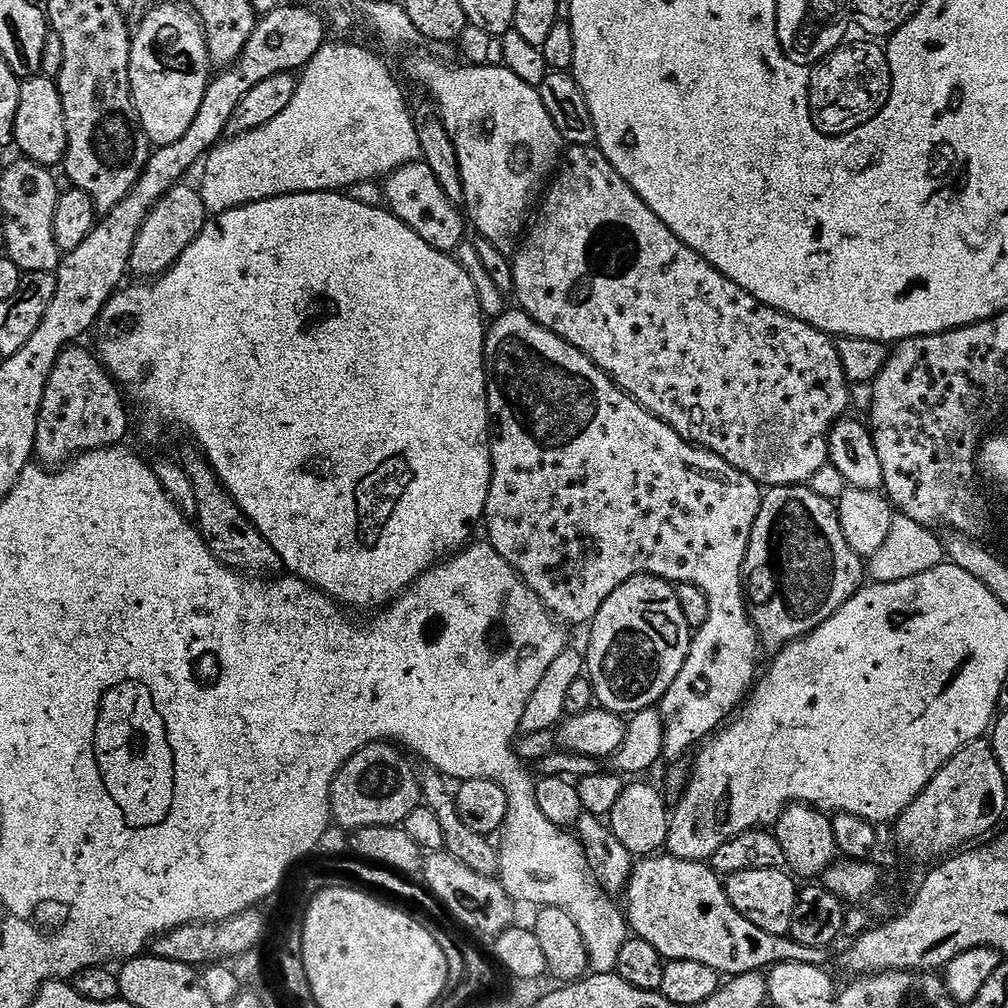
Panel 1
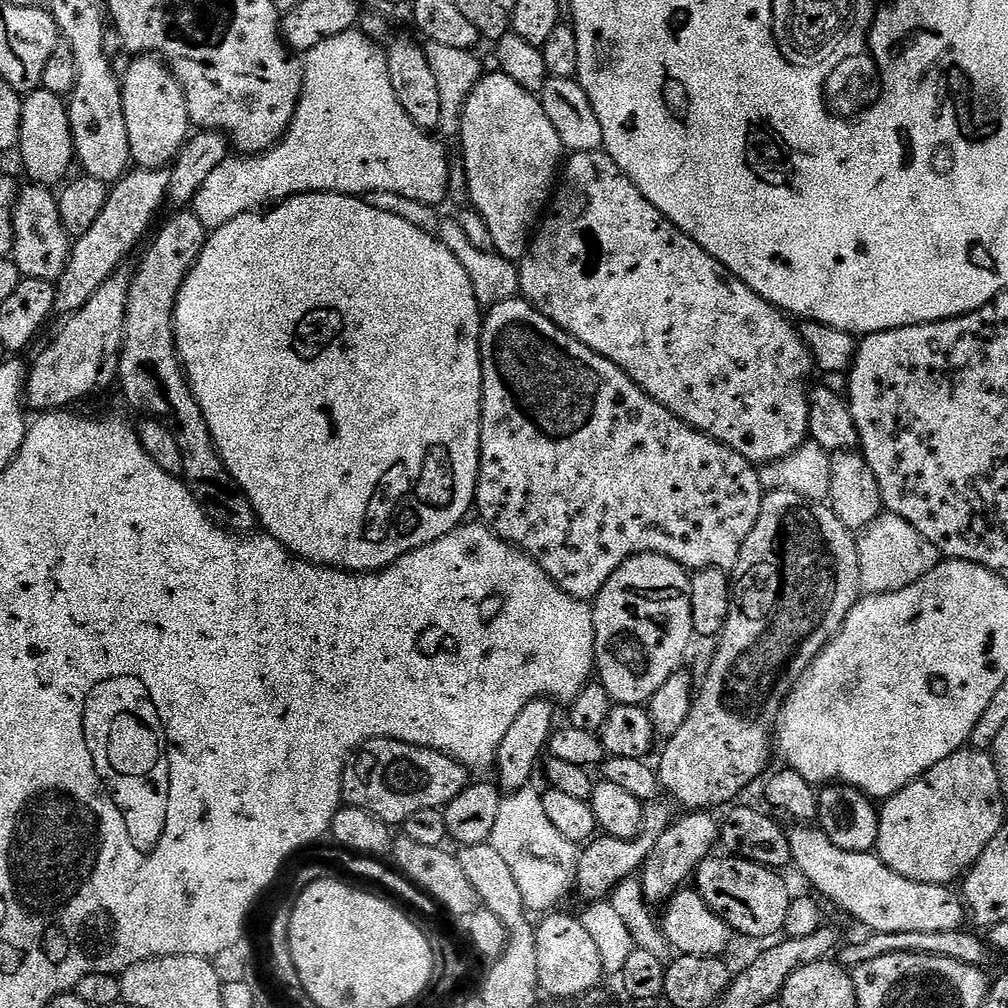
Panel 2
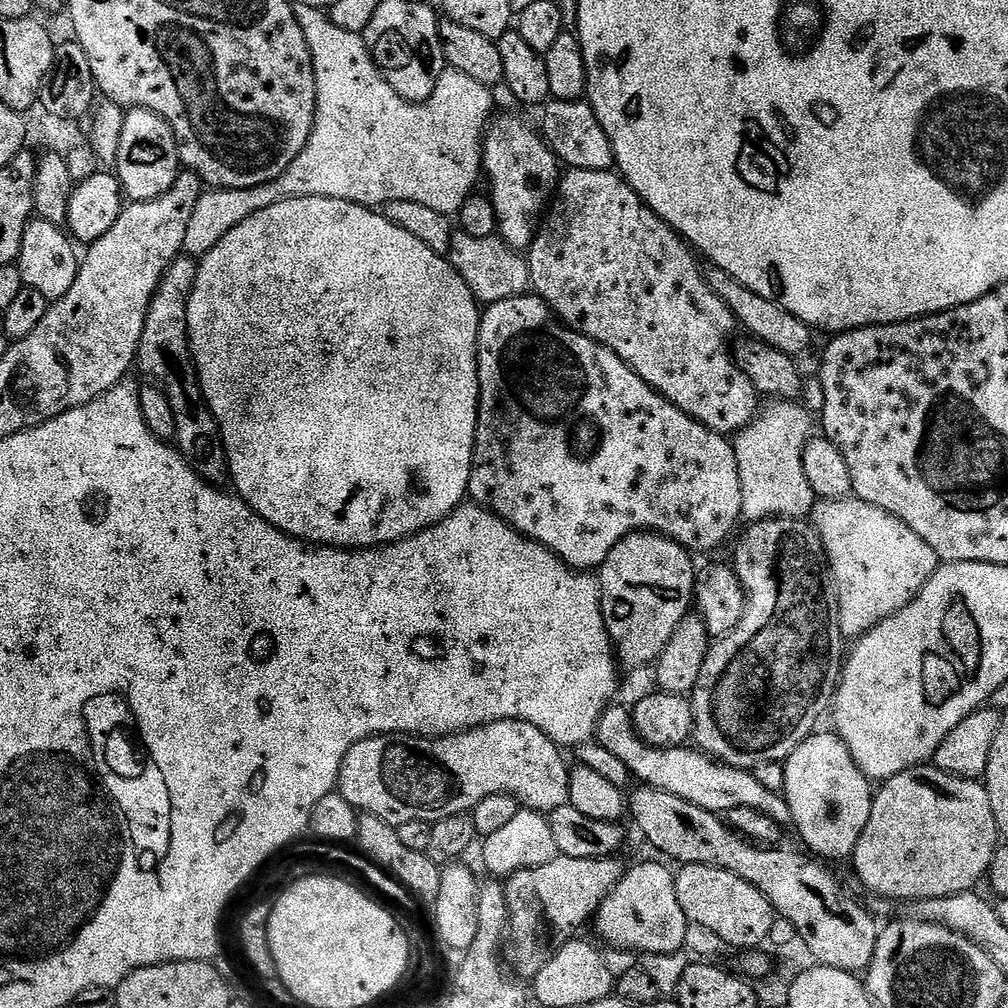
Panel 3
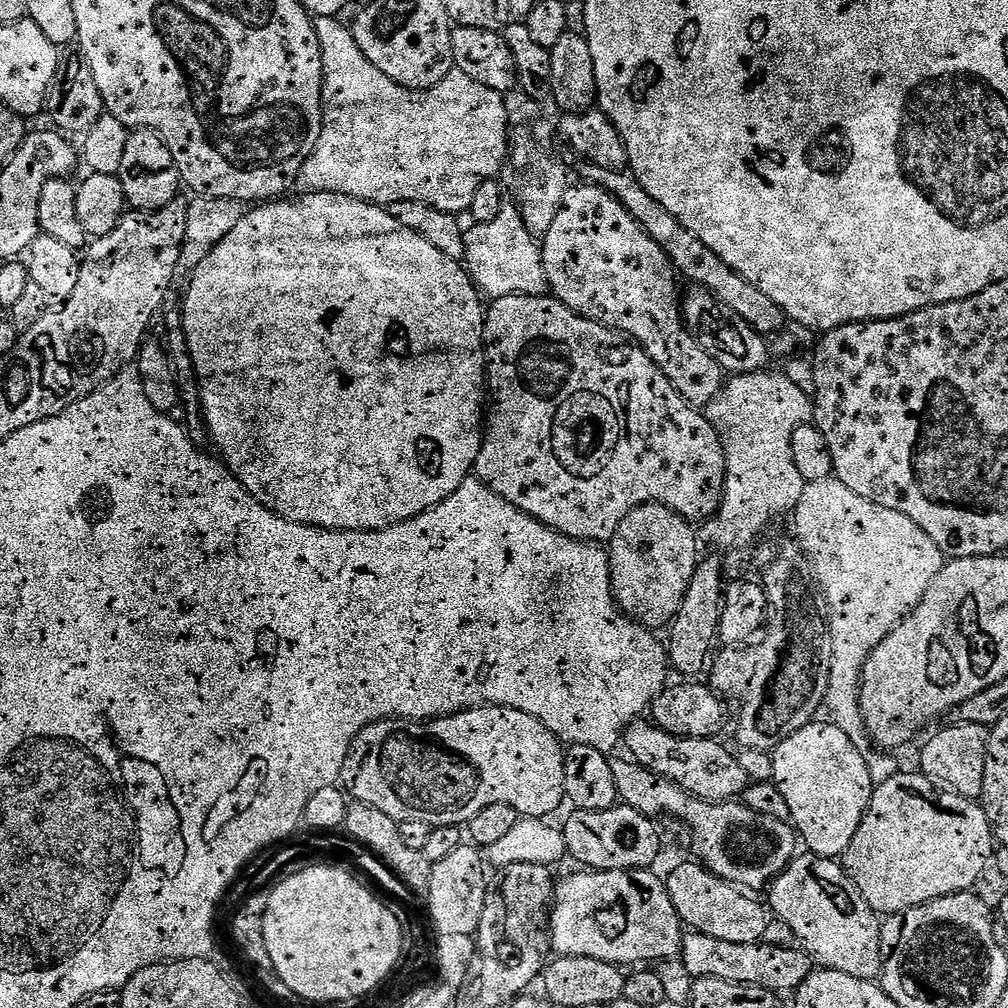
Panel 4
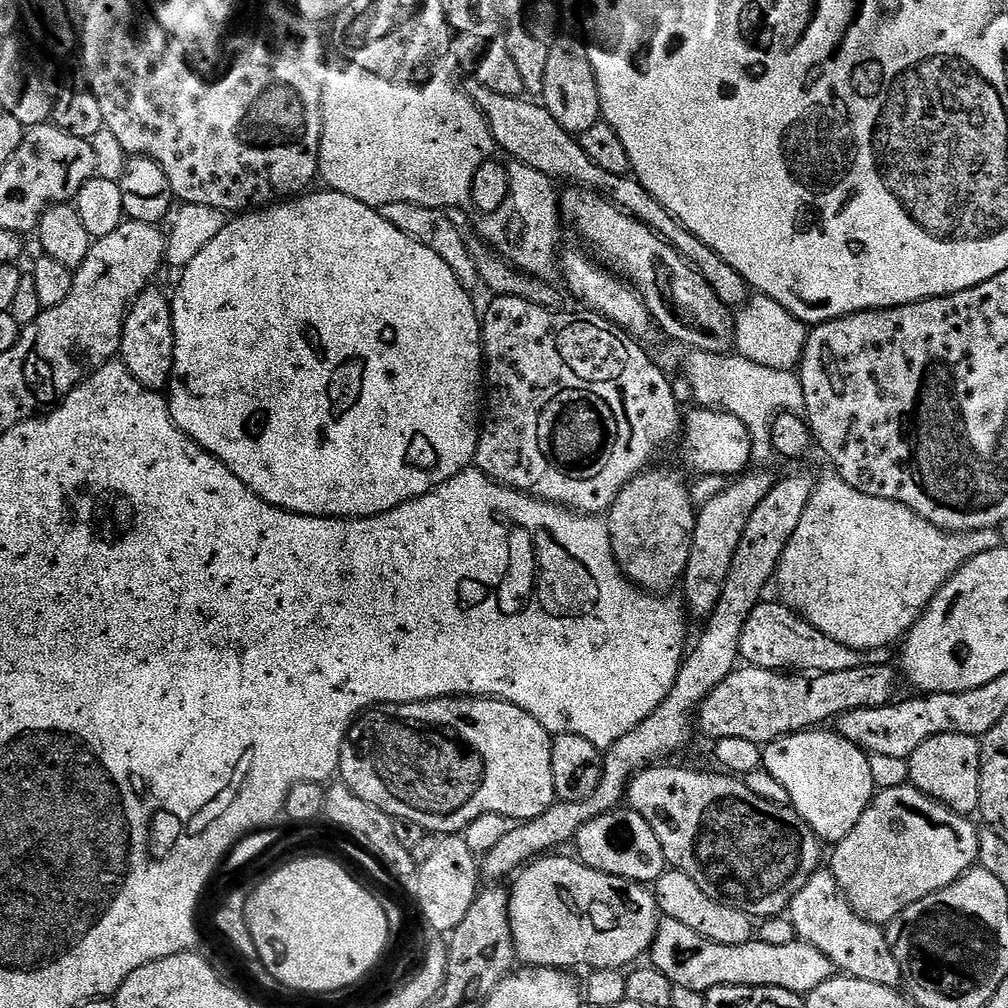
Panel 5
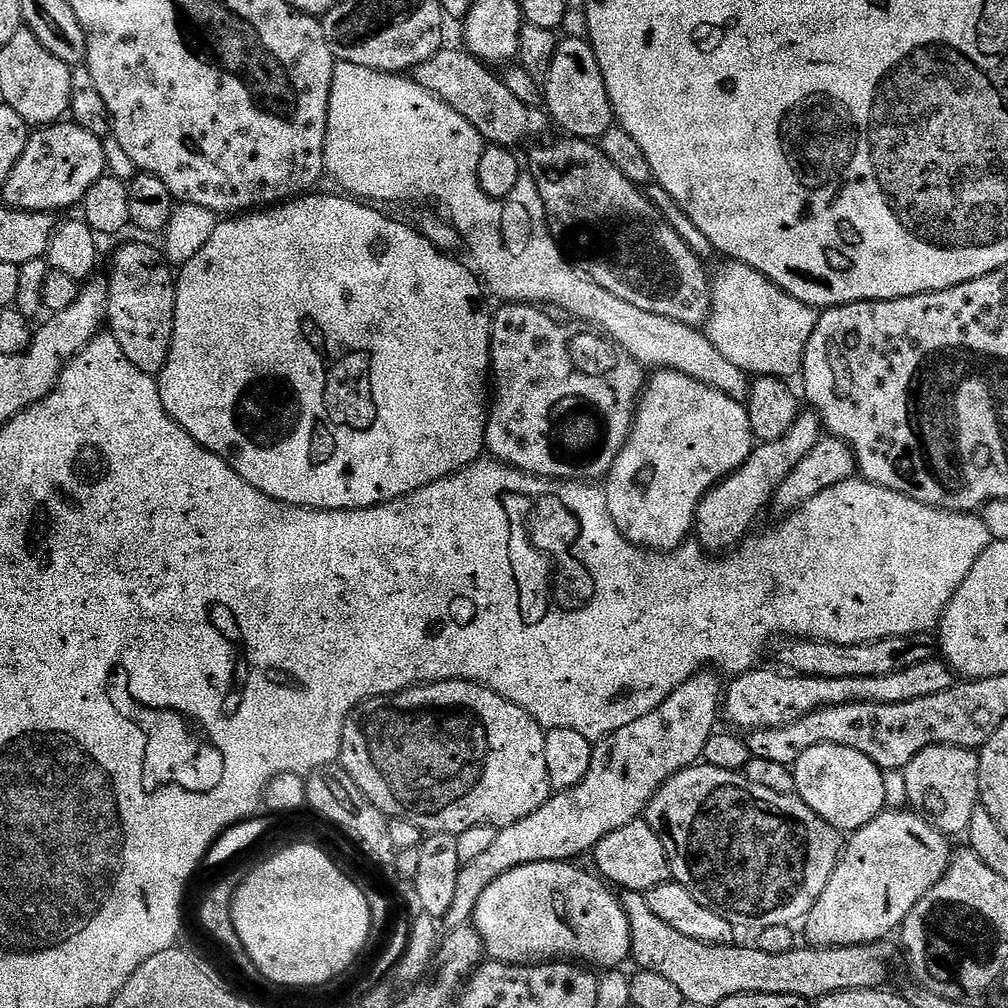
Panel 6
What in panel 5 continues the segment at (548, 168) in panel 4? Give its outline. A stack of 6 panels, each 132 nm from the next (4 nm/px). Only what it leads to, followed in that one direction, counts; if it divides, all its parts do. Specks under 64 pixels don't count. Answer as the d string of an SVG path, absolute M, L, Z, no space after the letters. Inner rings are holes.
M515 162L507 165L509 176L509 196L501 208L490 216L492 240L490 246L497 255L507 260L519 272L528 276L548 278L558 268L556 239L562 229L560 196L557 185L546 174L525 164Z

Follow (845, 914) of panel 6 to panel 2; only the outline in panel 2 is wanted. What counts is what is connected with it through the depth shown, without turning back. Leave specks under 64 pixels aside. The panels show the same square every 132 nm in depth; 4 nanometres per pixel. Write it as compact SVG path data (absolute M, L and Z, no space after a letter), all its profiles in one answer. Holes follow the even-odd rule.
M961 750L955 752L950 754L950 758L938 762L938 766L931 768L926 774L912 780L901 792L883 801L882 807L879 809L880 821L878 822L878 838L876 839L874 852L886 867L896 871L902 878L918 883L951 885L951 880L957 879L956 881L959 881L967 873L968 869L976 863L978 857L986 850L986 846L990 846L992 839L1005 827L1004 804L1006 804L1006 797L1000 792L1000 779L998 778L995 759L984 750Z

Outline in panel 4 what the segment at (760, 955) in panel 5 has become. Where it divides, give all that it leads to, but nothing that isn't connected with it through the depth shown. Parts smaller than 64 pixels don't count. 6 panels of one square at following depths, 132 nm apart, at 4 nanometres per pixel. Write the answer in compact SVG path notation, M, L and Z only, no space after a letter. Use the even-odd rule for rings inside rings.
M692 932L688 939L688 963L696 972L709 972L712 978L729 980L731 984L769 988L777 994L795 993L802 982L814 970L813 957L796 948L779 948L776 944L761 942L759 944L739 944L738 942L722 942L701 932Z

